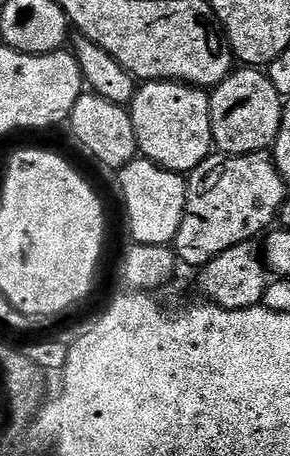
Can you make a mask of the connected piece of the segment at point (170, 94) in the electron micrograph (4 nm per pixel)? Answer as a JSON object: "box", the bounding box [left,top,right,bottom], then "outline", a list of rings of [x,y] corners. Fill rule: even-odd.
{"box":[128,80,215,174],"outline":[[[151,80],[142,83],[133,95],[133,103],[128,105],[129,117],[135,126],[138,153],[144,159],[172,172],[188,174],[195,171],[215,148],[211,134],[209,98],[210,93],[206,89],[194,88],[192,84],[180,84],[178,80]]]}

